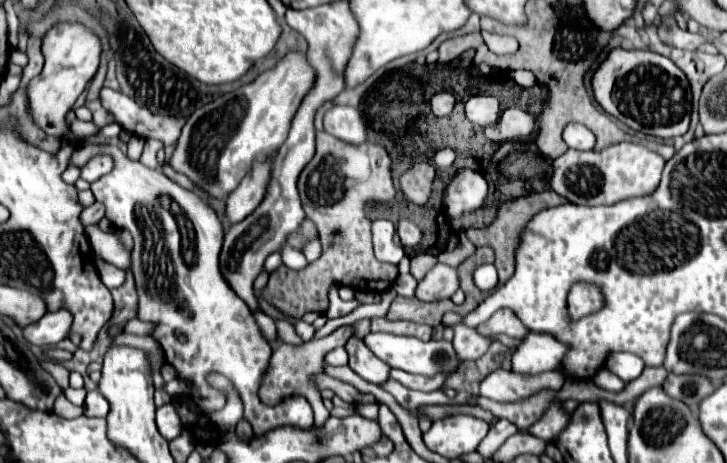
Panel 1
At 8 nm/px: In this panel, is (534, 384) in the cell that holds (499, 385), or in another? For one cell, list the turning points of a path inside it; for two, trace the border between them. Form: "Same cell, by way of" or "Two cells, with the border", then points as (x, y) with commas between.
Same cell, by way of (516, 382)

